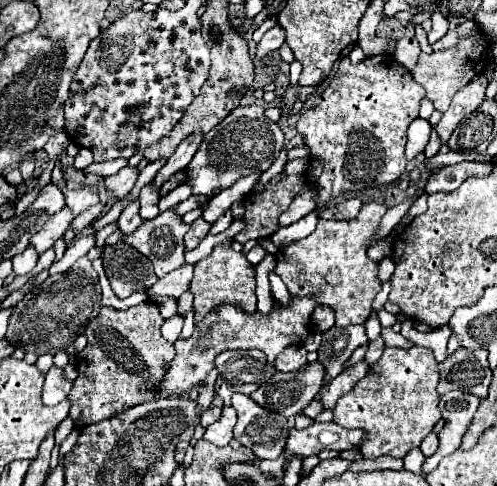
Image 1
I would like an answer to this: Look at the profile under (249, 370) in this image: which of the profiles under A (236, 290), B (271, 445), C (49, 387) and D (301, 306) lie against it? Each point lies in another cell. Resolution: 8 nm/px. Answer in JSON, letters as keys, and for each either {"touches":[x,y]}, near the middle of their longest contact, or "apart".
{"A":"apart","B":{"touches":[238,393]},"C":"apart","D":{"touches":[243,348]}}

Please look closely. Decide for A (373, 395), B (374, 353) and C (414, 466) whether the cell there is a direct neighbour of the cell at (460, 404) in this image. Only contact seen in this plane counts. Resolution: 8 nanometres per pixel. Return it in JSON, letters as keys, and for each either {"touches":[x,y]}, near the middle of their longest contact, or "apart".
{"A":{"touches":[439,407]},"B":"apart","C":{"touches":[422,464]}}

